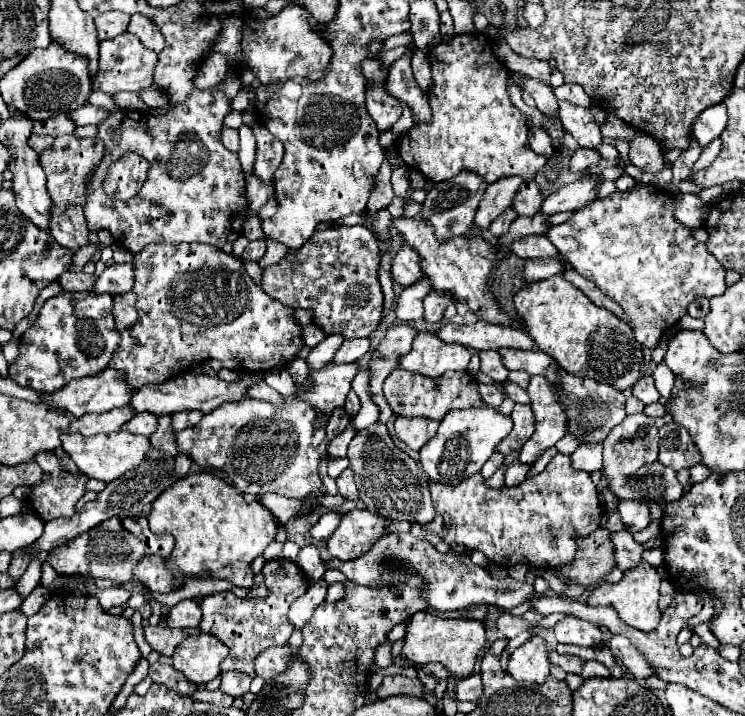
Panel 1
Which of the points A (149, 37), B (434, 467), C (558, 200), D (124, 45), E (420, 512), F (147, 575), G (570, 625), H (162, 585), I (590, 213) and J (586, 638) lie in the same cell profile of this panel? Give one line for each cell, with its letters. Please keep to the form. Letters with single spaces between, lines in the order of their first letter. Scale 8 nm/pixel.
A
B
C
D
E
F H
G J
I

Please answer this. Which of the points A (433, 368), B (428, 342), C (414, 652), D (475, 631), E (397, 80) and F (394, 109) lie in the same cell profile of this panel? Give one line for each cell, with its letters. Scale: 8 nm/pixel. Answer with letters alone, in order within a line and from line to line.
A B
C D
E
F

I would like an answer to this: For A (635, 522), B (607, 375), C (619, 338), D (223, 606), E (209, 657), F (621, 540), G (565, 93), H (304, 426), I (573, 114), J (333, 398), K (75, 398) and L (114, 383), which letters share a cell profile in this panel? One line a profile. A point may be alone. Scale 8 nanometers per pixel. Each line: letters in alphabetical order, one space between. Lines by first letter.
A
B C
D
E
F
G
H J
I
K L

